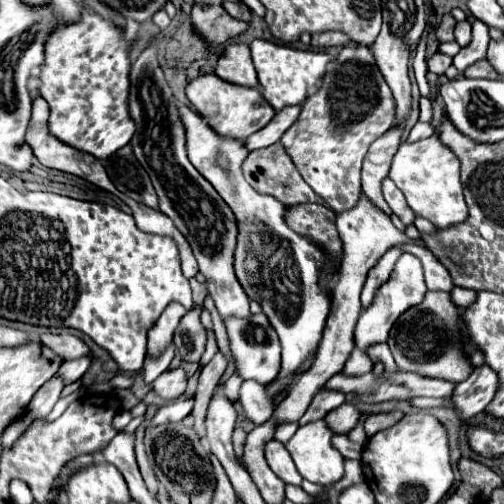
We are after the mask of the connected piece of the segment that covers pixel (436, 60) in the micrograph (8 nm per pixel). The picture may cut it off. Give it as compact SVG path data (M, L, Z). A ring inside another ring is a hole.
M436 52L434 56L428 58L428 70L434 72L434 74L444 74L444 70L452 64L452 58L446 56L446 54L440 54Z

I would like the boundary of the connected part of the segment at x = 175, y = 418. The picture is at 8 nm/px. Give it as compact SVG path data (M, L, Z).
M194 398L185 400L178 399L168 406L162 406L152 419L150 426L154 427L163 423L180 422L184 420L191 413L194 402Z

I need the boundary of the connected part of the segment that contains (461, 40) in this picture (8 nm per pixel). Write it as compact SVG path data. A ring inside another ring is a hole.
M464 20L464 22L458 22L454 34L456 34L456 42L458 42L462 48L466 48L466 46L470 44L470 38L472 38L470 22L466 22L466 20Z

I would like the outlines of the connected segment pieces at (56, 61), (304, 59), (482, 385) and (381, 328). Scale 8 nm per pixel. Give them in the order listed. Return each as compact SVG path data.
M82 8L78 22L58 24L46 40L40 94L50 104L50 134L76 150L106 160L134 136L128 112L130 50L124 30Z
M254 40L250 44L252 62L258 72L258 80L262 84L262 96L270 102L270 106L278 112L286 106L302 104L308 98L308 90L318 84L322 78L326 64L330 62L330 54L326 52L306 52L290 46L280 46L268 40Z
M486 366L474 368L474 372L464 382L456 384L450 398L458 412L458 420L464 422L482 412L494 398L494 388L498 388L498 378L494 376L494 372L490 372L490 368Z
M402 254L394 266L394 272L390 274L390 280L386 284L382 284L374 296L374 302L360 314L358 320L358 328L354 330L356 334L356 346L366 350L370 344L374 342L386 342L390 336L392 326L396 324L396 320L412 306L420 304L424 300L424 294L428 292L426 282L424 282L424 272L422 272L422 264L416 256L412 254Z

